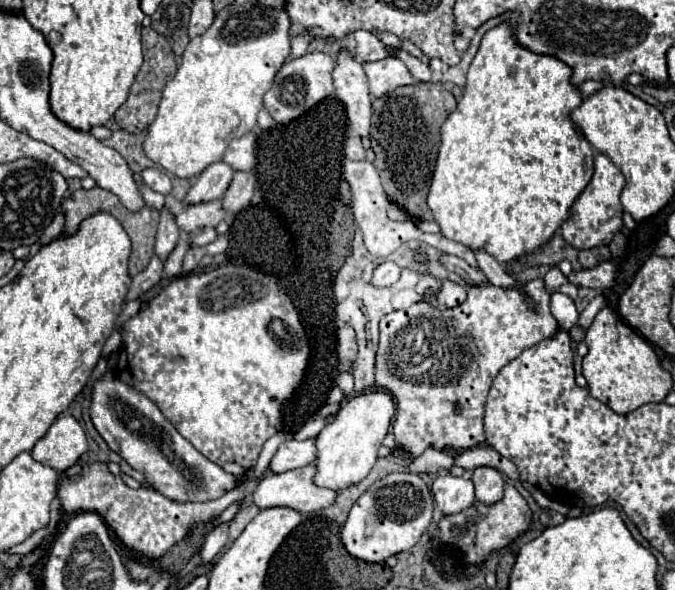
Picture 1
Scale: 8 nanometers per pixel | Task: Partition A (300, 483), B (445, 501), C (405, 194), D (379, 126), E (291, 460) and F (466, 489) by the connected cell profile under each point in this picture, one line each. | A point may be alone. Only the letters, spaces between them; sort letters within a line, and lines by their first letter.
A
B F
C D
E

